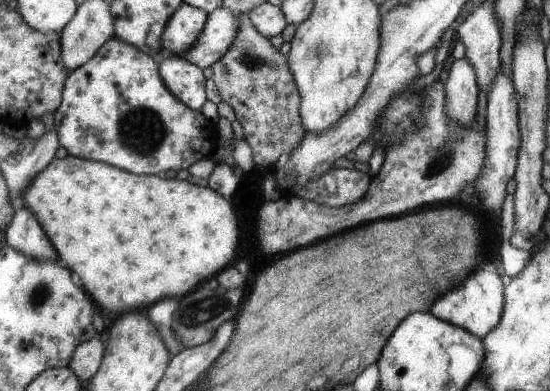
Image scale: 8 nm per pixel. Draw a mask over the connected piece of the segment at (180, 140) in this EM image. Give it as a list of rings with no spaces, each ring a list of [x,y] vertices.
[[[115,37],[105,41],[91,59],[67,75],[61,105],[52,114],[58,144],[68,155],[103,162],[135,175],[161,175],[169,169],[176,172],[187,169],[201,157],[211,157],[217,147],[216,123],[171,95],[151,56]]]

